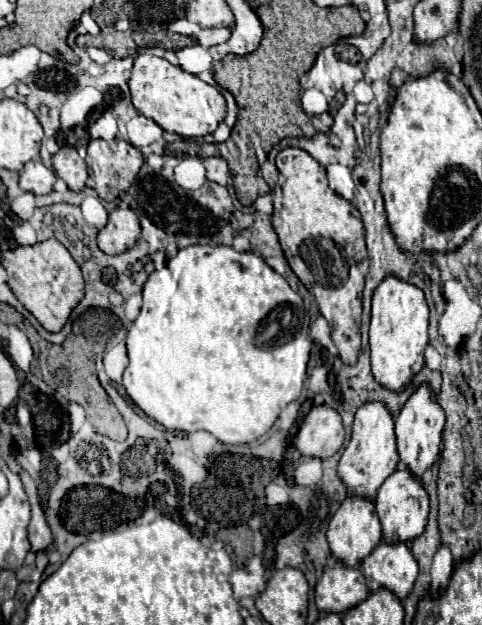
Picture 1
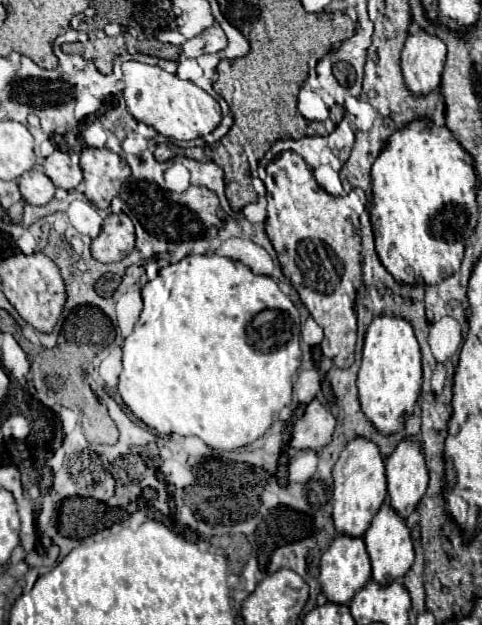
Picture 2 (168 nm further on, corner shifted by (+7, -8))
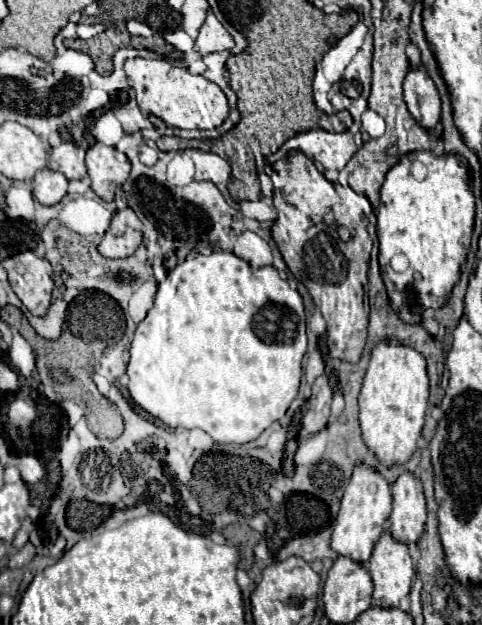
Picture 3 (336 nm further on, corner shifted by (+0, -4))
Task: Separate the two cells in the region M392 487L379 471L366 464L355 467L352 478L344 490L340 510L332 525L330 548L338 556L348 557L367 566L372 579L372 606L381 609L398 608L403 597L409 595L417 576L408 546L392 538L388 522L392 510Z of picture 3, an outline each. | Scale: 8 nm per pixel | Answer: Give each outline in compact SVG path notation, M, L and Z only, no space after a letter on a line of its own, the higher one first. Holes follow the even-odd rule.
M366 464L355 467L352 478L344 490L340 510L335 524L332 525L330 548L338 556L348 557L355 563L367 566L376 542L385 531L392 510L392 487L379 471Z
M385 531L376 542L367 564L367 571L370 573L373 585L372 606L381 607L381 609L398 608L401 599L409 595L417 571L412 564L408 548L404 543L393 539L388 531Z

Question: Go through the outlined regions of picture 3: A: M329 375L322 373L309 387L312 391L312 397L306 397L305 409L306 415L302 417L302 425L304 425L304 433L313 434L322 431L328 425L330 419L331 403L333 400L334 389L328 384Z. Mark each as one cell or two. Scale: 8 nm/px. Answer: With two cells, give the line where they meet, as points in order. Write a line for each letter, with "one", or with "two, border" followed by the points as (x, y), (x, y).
A: one

